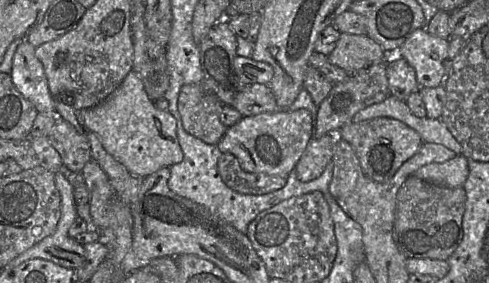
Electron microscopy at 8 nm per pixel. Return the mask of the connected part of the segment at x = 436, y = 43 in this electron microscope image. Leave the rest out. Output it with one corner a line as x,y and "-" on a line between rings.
426,27
413,31
398,49
397,55
403,57
415,70
420,88
437,87
445,81
445,60
447,59
449,40
431,35

